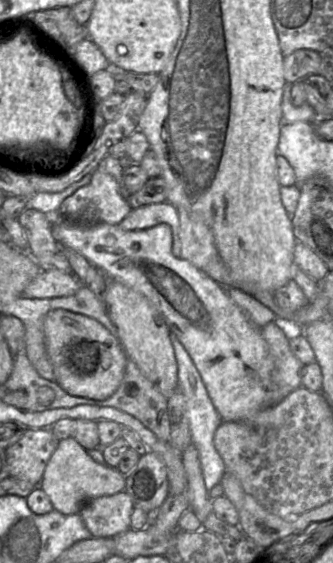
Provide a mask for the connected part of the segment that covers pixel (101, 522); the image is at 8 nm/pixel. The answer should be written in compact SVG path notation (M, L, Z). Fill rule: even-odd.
M125 491L89 500L79 514L92 537L115 537L130 529L134 504Z

